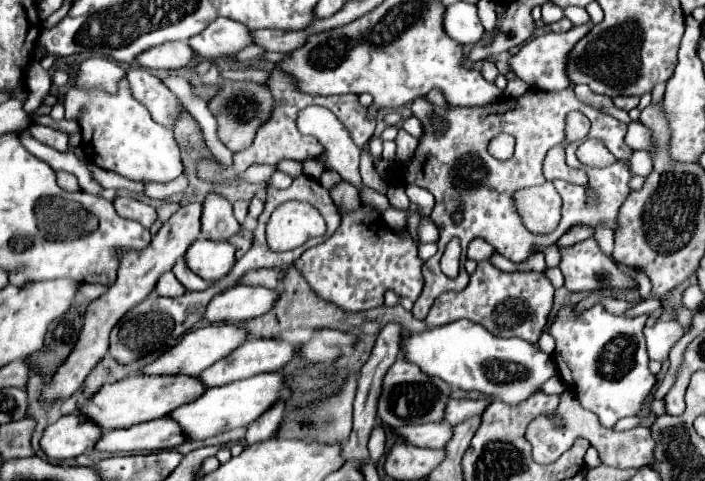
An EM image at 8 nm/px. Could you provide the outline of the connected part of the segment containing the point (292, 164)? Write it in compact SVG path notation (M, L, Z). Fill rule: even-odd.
M280 160L276 164L276 170L284 172L284 174L290 174L292 178L296 178L296 176L302 174L302 162L296 162L296 160Z

